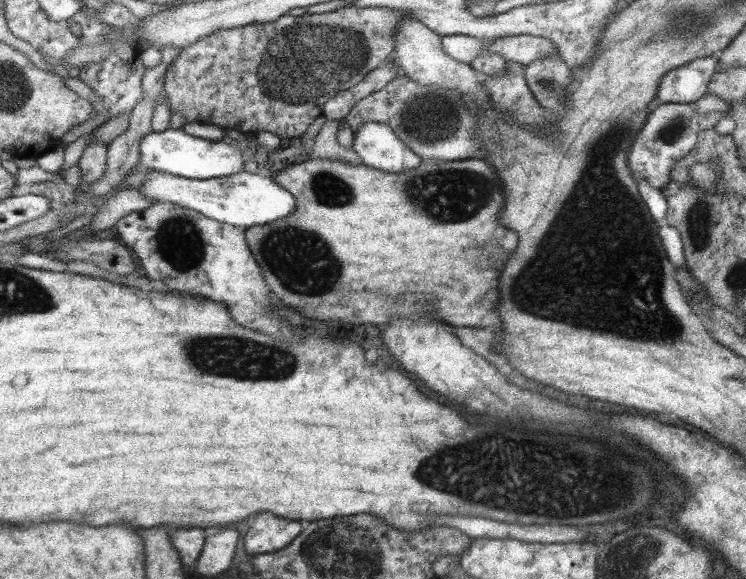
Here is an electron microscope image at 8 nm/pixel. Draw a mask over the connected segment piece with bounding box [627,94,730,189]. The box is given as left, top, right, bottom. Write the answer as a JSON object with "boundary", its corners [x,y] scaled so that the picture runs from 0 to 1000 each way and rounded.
{"boundary":[[[946,162],[933,176],[903,176],[874,185],[861,228],[849,242],[840,280],[850,313],[866,313],[874,325],[886,326],[901,311],[903,283],[920,271],[934,249],[936,231],[958,221],[971,199],[979,197],[979,180],[962,166]]]}

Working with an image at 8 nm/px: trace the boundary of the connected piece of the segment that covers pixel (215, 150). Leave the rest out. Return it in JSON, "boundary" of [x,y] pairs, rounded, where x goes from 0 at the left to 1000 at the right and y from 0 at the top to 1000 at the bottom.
{"boundary":[[[244,221],[214,230],[201,226],[186,242],[186,266],[189,283],[204,295],[257,311],[298,307],[327,294],[327,276],[316,256],[295,242],[261,238]]]}

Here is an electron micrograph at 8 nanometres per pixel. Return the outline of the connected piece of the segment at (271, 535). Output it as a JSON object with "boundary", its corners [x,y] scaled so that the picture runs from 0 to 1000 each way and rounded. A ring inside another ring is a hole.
{"boundary":[[[346,888],[327,926],[327,948],[335,957],[359,957],[381,948],[403,922],[402,902],[370,895],[365,888]]]}

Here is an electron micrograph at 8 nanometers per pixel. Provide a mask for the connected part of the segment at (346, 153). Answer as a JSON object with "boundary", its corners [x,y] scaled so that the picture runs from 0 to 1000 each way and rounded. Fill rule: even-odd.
{"boundary":[[[437,207],[437,212],[432,216],[429,230],[420,245],[418,263],[424,264],[426,275],[437,276],[450,271],[456,271],[457,276],[471,282],[472,285],[480,285],[485,282],[485,276],[477,263],[473,259],[465,259],[453,249],[450,233],[453,231],[453,209]]]}

